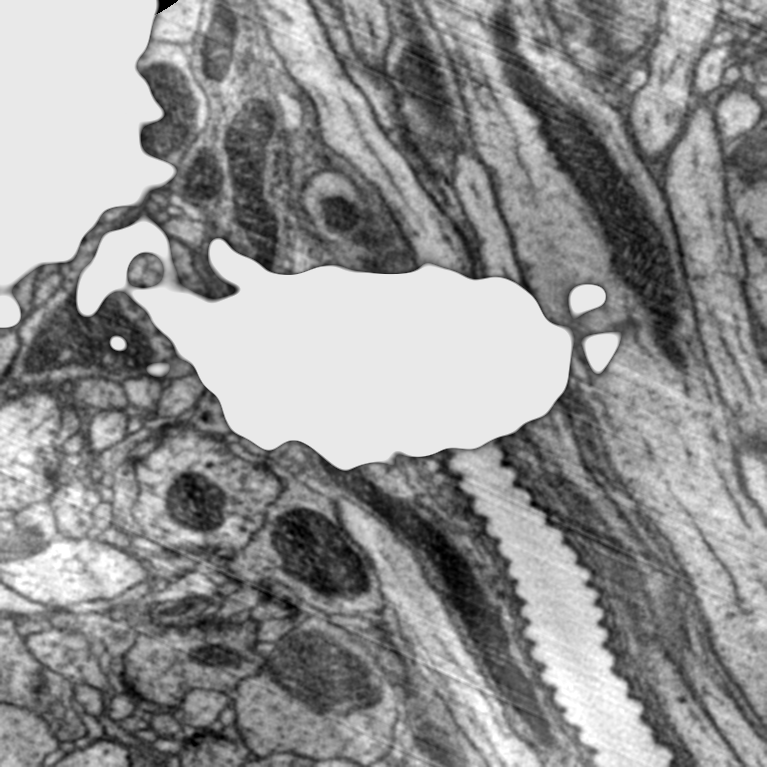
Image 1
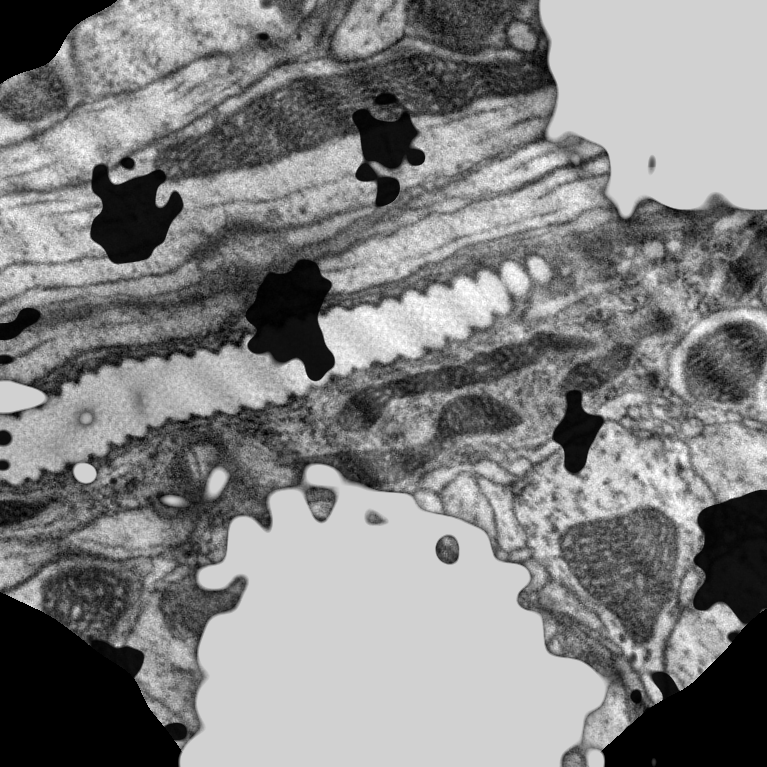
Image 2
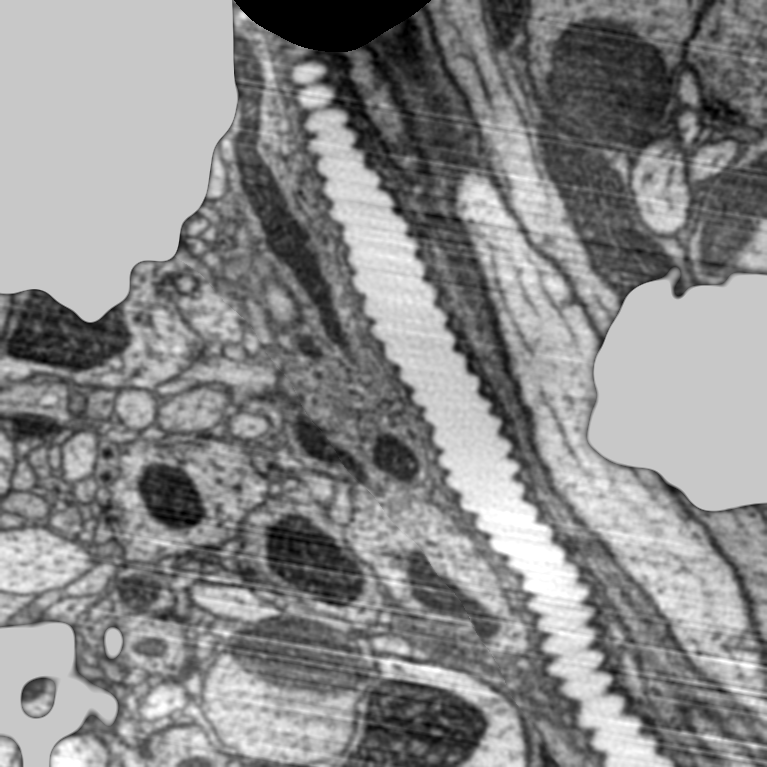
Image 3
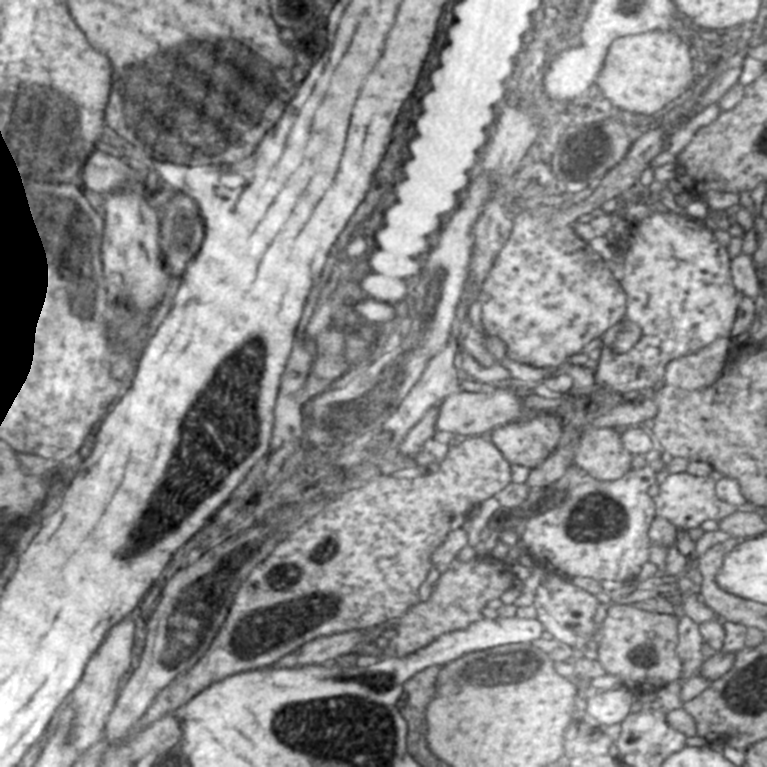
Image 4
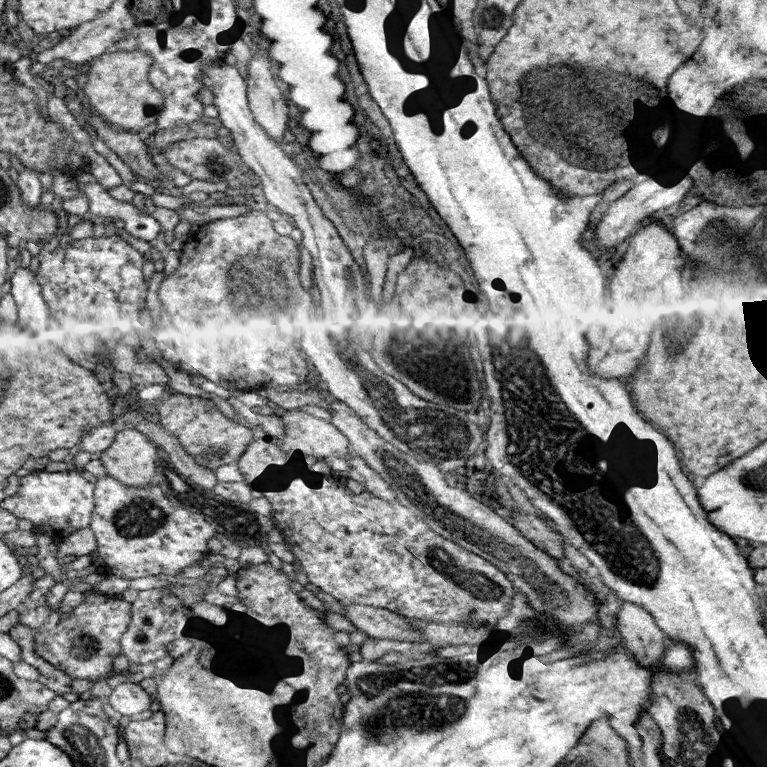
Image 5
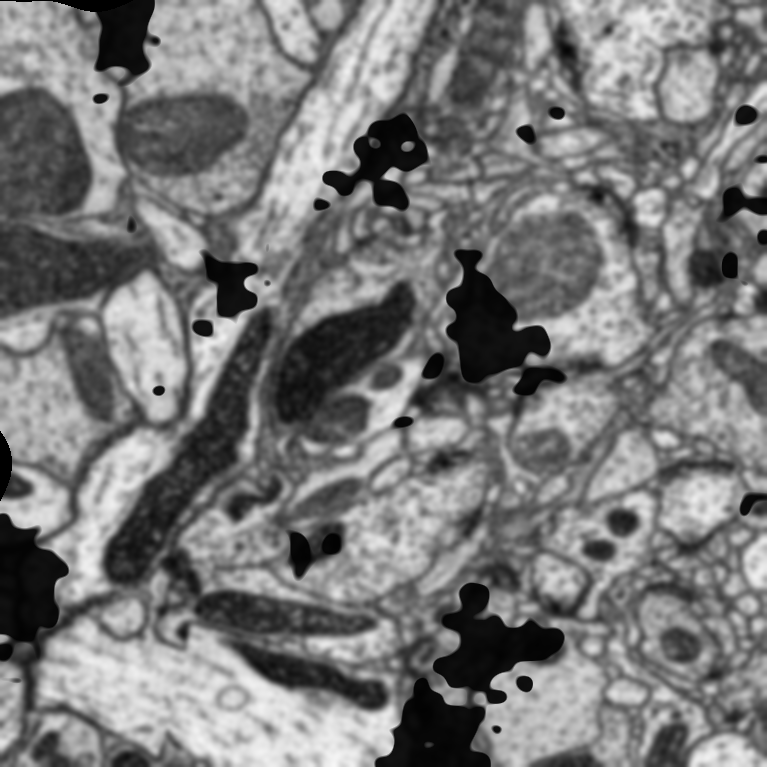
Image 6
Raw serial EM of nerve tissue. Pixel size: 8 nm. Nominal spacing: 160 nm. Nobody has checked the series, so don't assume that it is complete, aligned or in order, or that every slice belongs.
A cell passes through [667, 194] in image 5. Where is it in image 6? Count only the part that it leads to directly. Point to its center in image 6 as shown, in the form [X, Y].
[183, 246]

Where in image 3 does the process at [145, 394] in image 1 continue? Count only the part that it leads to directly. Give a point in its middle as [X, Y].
[137, 409]

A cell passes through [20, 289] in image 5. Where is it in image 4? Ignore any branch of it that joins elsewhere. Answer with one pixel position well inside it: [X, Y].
[745, 276]

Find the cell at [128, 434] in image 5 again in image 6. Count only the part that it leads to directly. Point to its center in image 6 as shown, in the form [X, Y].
[631, 459]

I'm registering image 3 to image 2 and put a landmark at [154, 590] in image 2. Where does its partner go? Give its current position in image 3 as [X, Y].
[381, 680]

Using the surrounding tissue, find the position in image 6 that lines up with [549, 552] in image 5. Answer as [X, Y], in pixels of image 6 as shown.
[209, 556]

